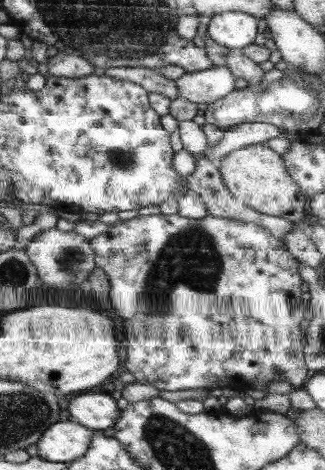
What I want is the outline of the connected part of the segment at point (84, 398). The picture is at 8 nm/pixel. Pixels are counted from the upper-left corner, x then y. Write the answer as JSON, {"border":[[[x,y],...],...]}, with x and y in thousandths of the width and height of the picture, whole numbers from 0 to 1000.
{"border":[[[262,836],[212,862],[212,883],[292,919],[348,911],[375,874],[360,864],[360,840],[323,836]]]}

